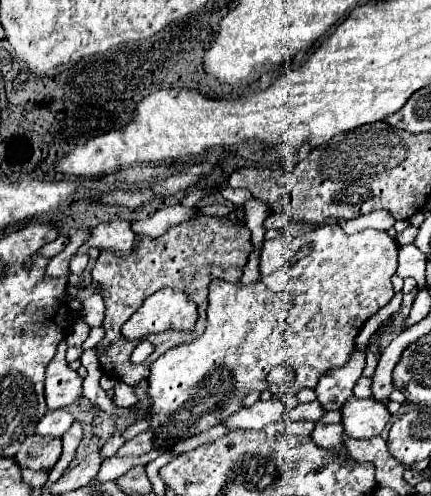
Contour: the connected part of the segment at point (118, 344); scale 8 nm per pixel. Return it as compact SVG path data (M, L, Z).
M195 215L189 221L173 225L167 229L167 233L155 239L149 239L147 235L137 235L137 245L125 259L113 255L113 251L103 249L91 271L91 277L99 285L105 301L105 319L101 323L101 327L105 329L105 337L97 343L101 371L109 377L125 381L131 387L135 387L141 379L147 379L149 365L161 353L165 353L169 347L191 341L193 335L173 329L167 329L159 335L147 335L145 339L153 343L155 351L139 365L131 363L131 353L137 347L137 343L135 341L125 343L121 335L121 327L131 317L131 313L135 313L139 305L157 291L157 287L177 287L185 291L195 303L203 303L205 289L213 279L225 279L233 283L241 279L243 267L251 251L253 251L251 233L243 223L231 221L227 217L207 217L207 215Z

